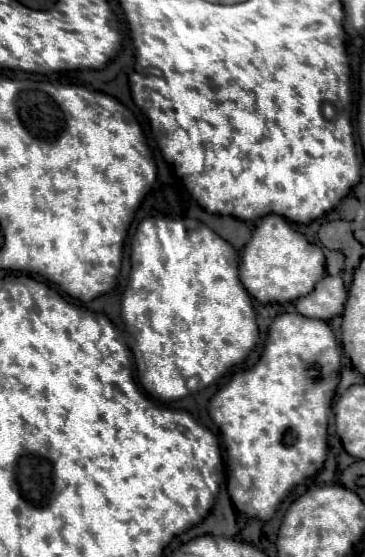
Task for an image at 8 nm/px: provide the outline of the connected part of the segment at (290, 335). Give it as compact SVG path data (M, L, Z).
M279 314L275 316L271 328L269 328L269 336L267 336L267 344L265 344L265 354L261 356L261 360L251 368L245 370L241 374L235 374L235 378L231 380L231 384L227 384L223 390L219 390L211 402L209 402L209 416L211 420L219 426L221 430L221 440L225 444L227 450L227 464L229 464L229 496L235 504L235 508L243 514L247 514L249 518L257 518L257 520L271 520L277 506L283 502L283 498L301 482L305 482L307 478L315 476L321 468L323 468L327 456L327 427L329 420L329 410L331 410L331 402L327 402L327 394L331 394L331 390L337 388L339 384L339 366L341 366L341 350L337 346L335 334L331 332L331 328L327 326L327 322L323 320L313 320L313 318L305 318L301 314Z

